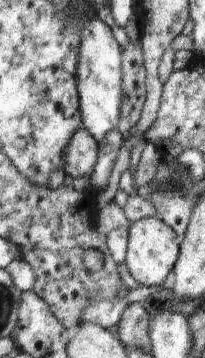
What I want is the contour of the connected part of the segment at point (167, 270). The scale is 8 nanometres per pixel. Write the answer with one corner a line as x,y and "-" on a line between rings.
151,217
131,223
128,230
128,244
125,266
131,276
141,286
163,285
165,279
174,269
179,256
180,243
177,242
176,232
160,218

